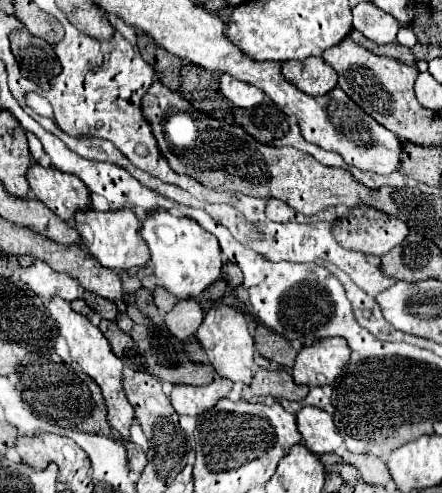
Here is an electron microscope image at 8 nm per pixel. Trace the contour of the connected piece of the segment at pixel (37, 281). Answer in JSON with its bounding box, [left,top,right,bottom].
[21,261,79,301]

